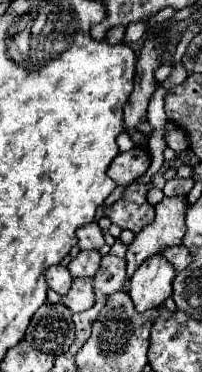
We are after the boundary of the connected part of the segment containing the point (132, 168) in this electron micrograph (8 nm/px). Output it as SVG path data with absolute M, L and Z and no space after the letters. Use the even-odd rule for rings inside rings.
M138 147L126 151L126 153L118 153L110 167L108 167L108 177L120 185L120 187L128 187L132 181L136 181L140 175L144 175L150 167L150 157L140 151Z

